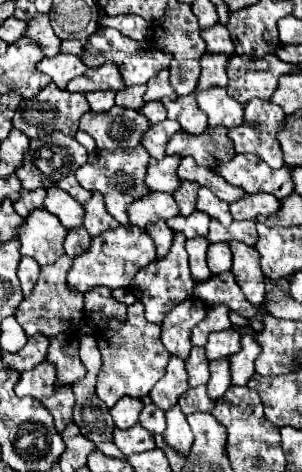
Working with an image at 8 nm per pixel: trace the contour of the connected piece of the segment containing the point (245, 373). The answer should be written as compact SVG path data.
M243 334L241 336L241 350L233 356L229 356L231 362L231 376L233 376L233 384L247 384L247 380L255 374L253 362L255 356L259 356L261 348L255 342L253 334Z

